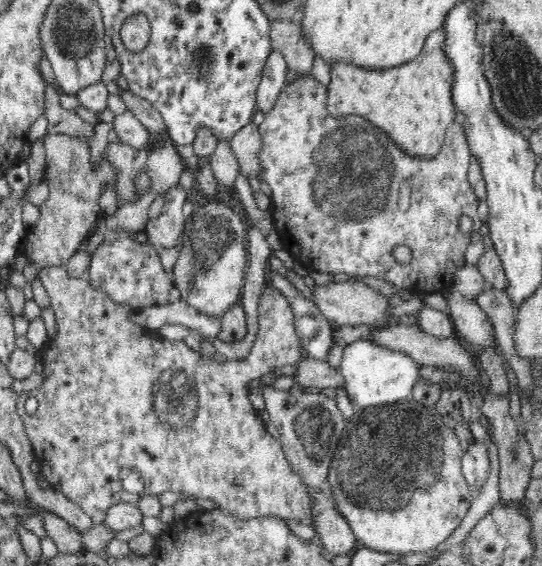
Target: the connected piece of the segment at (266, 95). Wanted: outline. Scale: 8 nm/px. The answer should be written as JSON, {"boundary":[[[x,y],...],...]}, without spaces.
{"boundary":[[[271,50],[263,74],[256,92],[255,111],[260,110],[267,114],[273,104],[277,102],[277,96],[281,94],[282,87],[287,83],[287,61],[278,50]]]}

